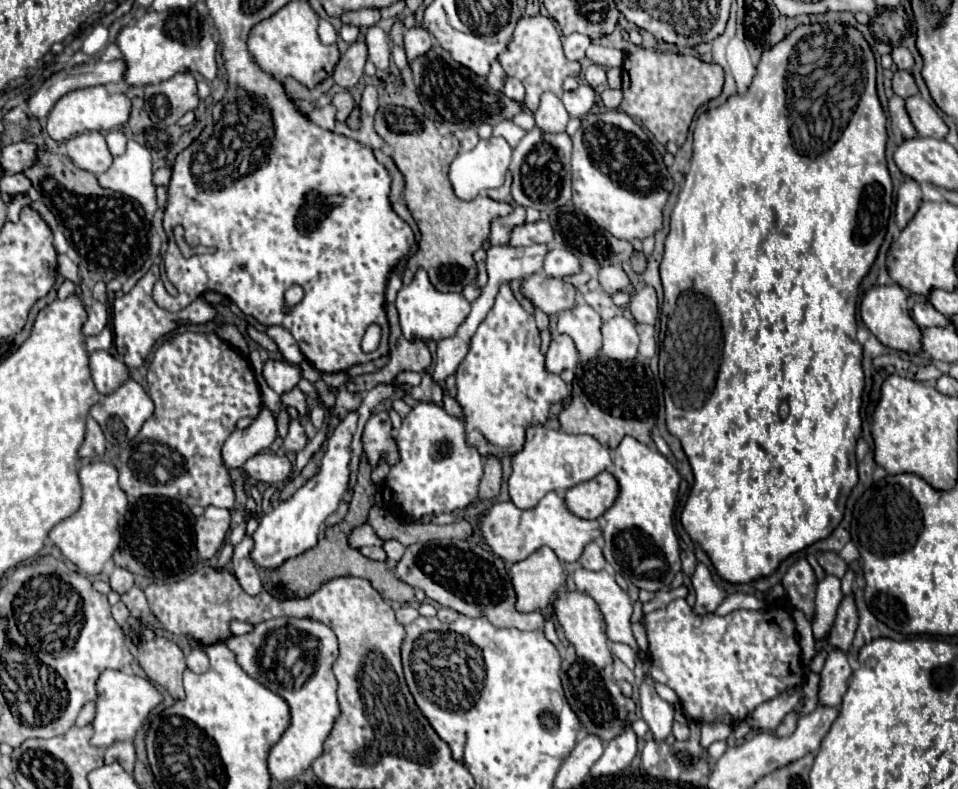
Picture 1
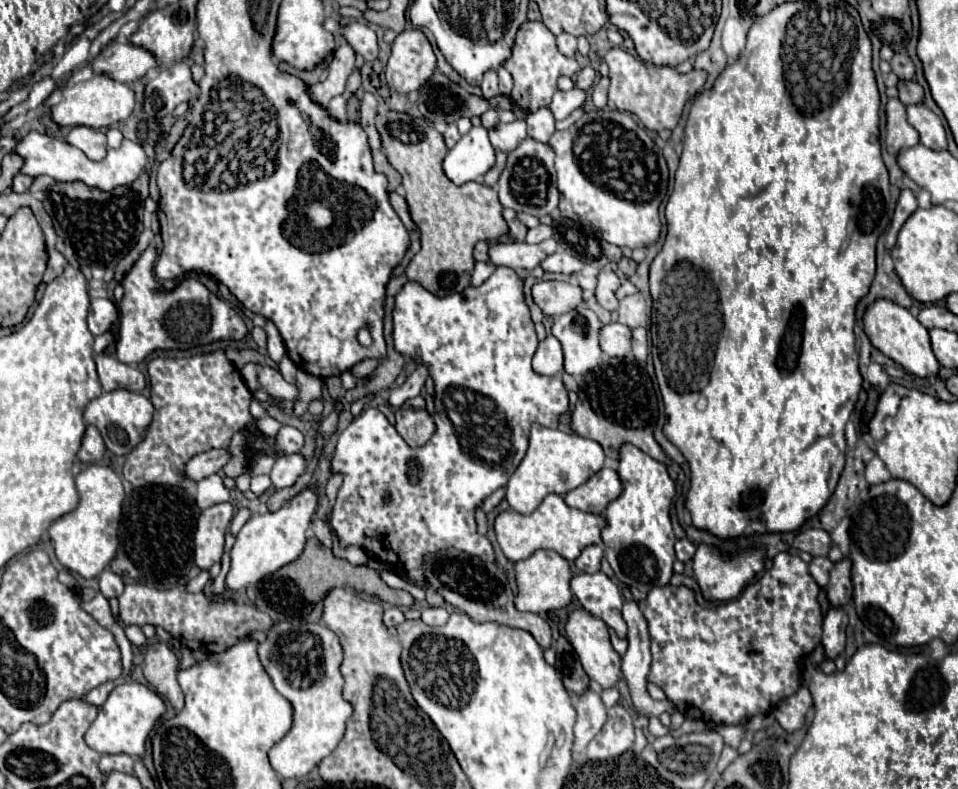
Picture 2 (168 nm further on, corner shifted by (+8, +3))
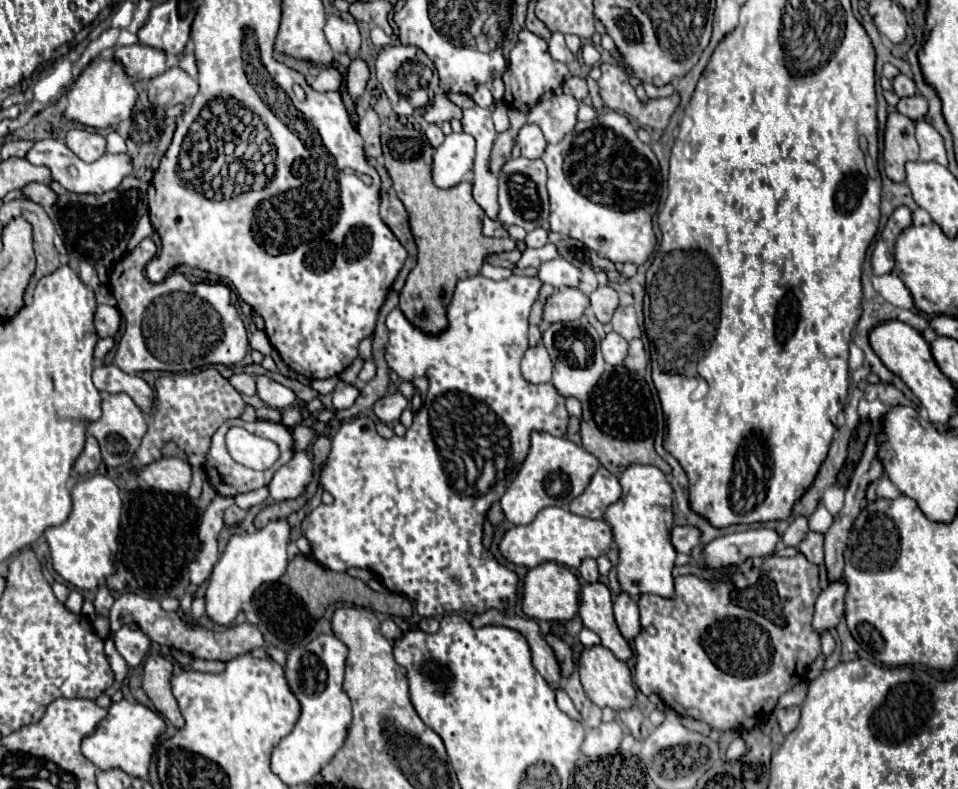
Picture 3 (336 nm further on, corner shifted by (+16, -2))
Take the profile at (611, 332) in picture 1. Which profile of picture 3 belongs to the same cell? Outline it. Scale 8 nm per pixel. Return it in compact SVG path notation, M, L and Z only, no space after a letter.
M610 332L604 340L602 340L602 354L604 354L604 360L612 366L618 366L624 362L626 354L628 354L628 342L616 334L616 332Z

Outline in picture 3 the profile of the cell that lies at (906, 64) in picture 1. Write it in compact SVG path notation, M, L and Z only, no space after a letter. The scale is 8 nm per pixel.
M904 74L896 76L896 80L892 82L892 86L894 86L894 92L896 92L900 98L908 98L908 96L914 96L914 94L916 94L914 82L912 82L908 76L904 76Z

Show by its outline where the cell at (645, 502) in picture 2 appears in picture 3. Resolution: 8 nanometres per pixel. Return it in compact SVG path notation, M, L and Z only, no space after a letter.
M632 464L620 476L622 496L608 506L606 520L612 526L614 540L620 548L618 554L618 580L620 588L630 596L656 594L662 598L674 598L672 568L676 550L670 542L670 530L674 526L672 514L672 486L666 474L656 466Z

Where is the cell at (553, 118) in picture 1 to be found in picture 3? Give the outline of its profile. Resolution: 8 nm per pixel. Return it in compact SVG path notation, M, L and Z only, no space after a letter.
M528 124L522 126L520 132L518 132L516 142L522 148L522 156L530 158L530 160L540 158L544 154L544 150L546 150L546 142L544 142L544 136L540 134L538 126L528 126Z

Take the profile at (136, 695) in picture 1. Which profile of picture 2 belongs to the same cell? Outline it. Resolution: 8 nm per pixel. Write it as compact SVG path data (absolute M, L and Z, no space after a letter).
M126 681L118 687L114 687L104 701L104 705L98 709L98 715L90 729L86 731L86 743L96 749L98 753L128 753L128 755L144 755L146 739L154 727L154 723L160 719L160 715L166 711L166 705L162 697L152 691L150 687Z

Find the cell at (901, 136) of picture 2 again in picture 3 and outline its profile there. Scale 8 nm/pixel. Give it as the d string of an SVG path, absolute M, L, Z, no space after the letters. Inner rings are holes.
M894 112L888 114L886 134L884 134L884 162L886 176L892 182L904 182L906 172L904 164L918 160L918 142L914 138L914 122ZM902 130L908 130L908 136L902 136Z

